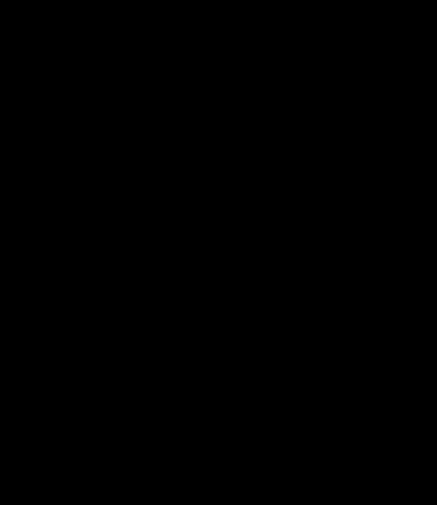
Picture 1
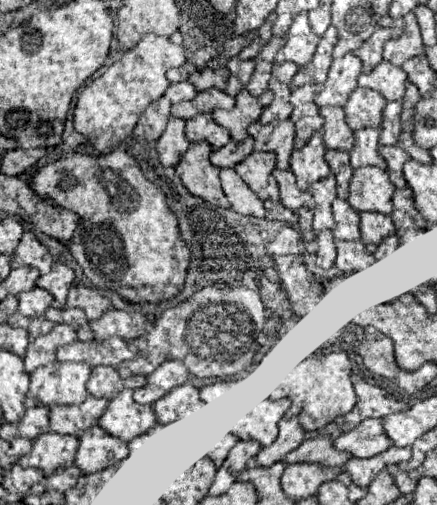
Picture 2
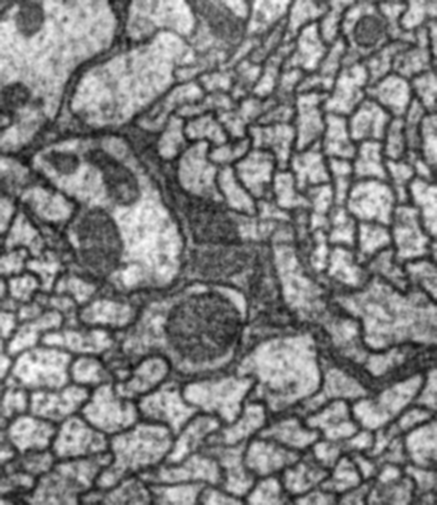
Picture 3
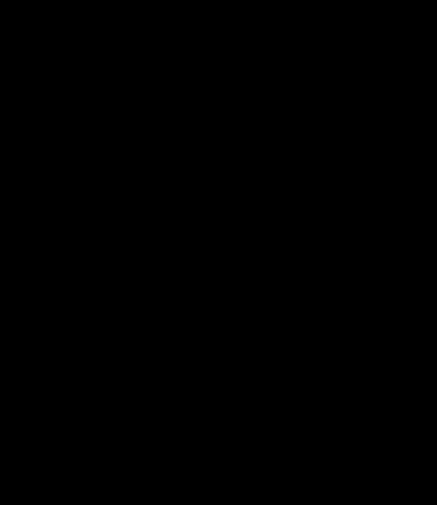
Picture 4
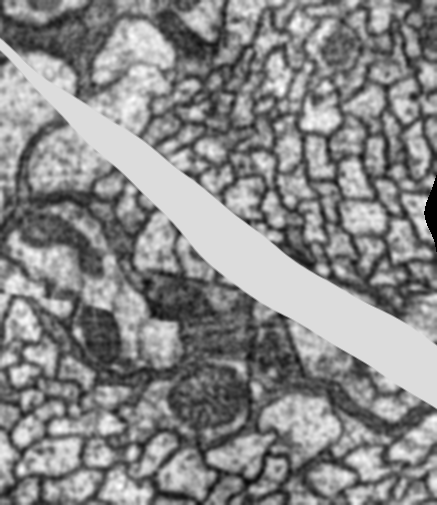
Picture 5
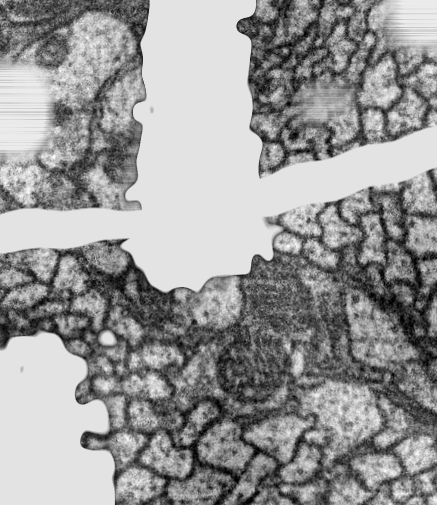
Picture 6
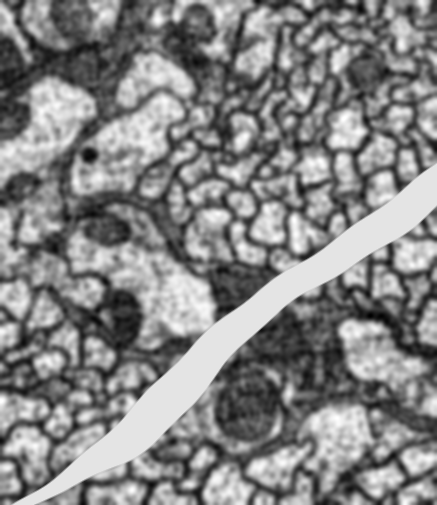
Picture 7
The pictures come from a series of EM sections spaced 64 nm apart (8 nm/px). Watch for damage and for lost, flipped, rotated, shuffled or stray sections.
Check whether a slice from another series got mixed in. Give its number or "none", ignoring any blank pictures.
none

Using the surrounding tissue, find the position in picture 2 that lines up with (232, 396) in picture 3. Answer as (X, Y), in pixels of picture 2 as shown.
(268, 421)

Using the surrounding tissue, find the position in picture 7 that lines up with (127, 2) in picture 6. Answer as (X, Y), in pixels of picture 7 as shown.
(83, 60)

